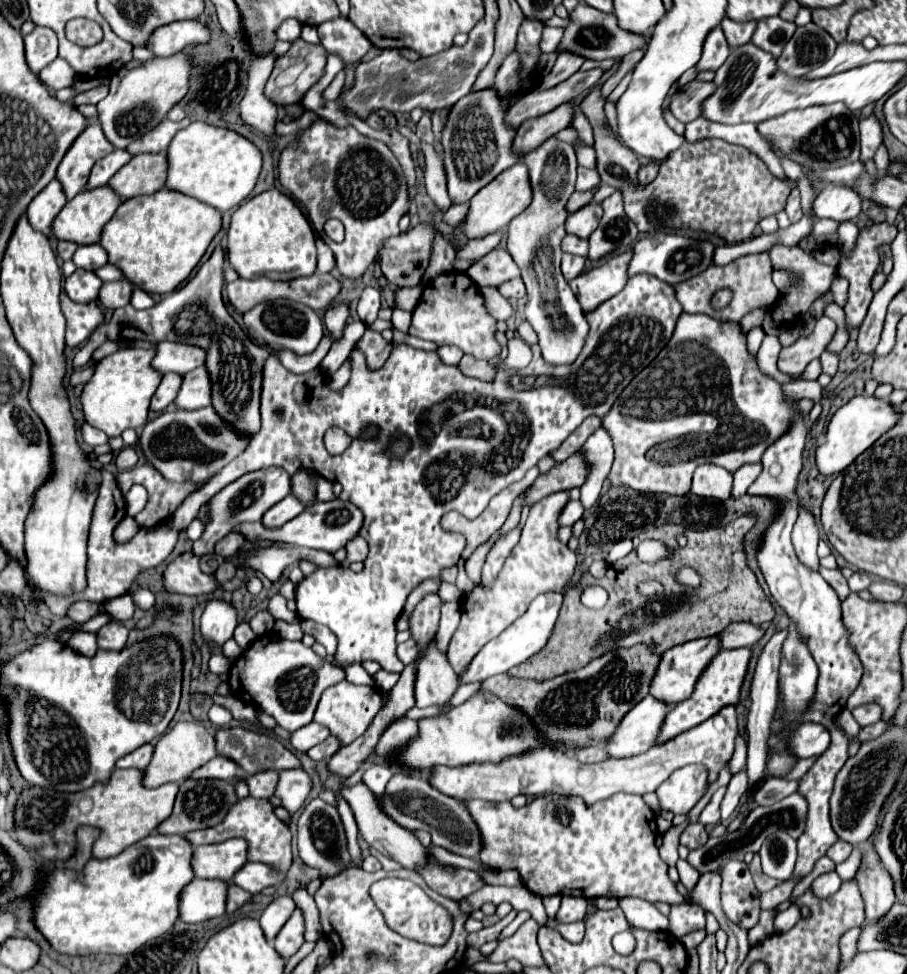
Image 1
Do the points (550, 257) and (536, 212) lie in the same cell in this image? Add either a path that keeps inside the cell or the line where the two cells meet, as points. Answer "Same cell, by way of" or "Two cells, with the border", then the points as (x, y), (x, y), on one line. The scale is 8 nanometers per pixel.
Same cell, by way of (544, 235)

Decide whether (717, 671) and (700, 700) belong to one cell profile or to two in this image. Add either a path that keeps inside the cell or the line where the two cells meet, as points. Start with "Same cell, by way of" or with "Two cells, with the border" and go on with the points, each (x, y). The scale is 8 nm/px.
Same cell, by way of (709, 686)

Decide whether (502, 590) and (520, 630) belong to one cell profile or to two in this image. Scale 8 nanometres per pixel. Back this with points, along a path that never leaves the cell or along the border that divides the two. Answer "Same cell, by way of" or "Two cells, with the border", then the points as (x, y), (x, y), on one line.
Two cells, with the border (484, 646), (490, 640), (497, 638), (520, 616), (523, 616), (534, 598), (547, 592)

